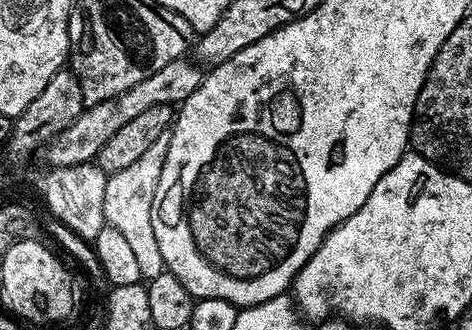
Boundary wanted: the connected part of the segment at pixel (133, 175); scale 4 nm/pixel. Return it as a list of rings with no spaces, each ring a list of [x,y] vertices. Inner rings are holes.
[[[170,133],[157,136],[157,141],[129,168],[112,173],[105,184],[105,223],[117,228],[117,232],[121,232],[123,239],[129,243],[129,249],[141,267],[143,280],[165,273],[161,248],[153,232],[153,196],[157,196],[157,180],[161,180],[161,168],[165,168],[170,139]]]

